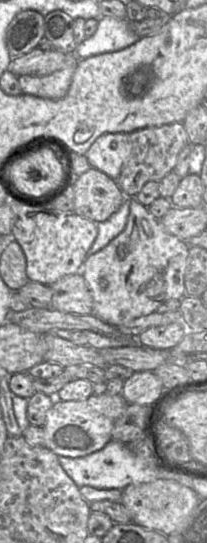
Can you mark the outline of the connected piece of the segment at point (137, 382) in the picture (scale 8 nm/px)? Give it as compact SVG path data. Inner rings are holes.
M134 372L124 381L122 397L127 404L149 405L163 388L162 382L154 372Z

